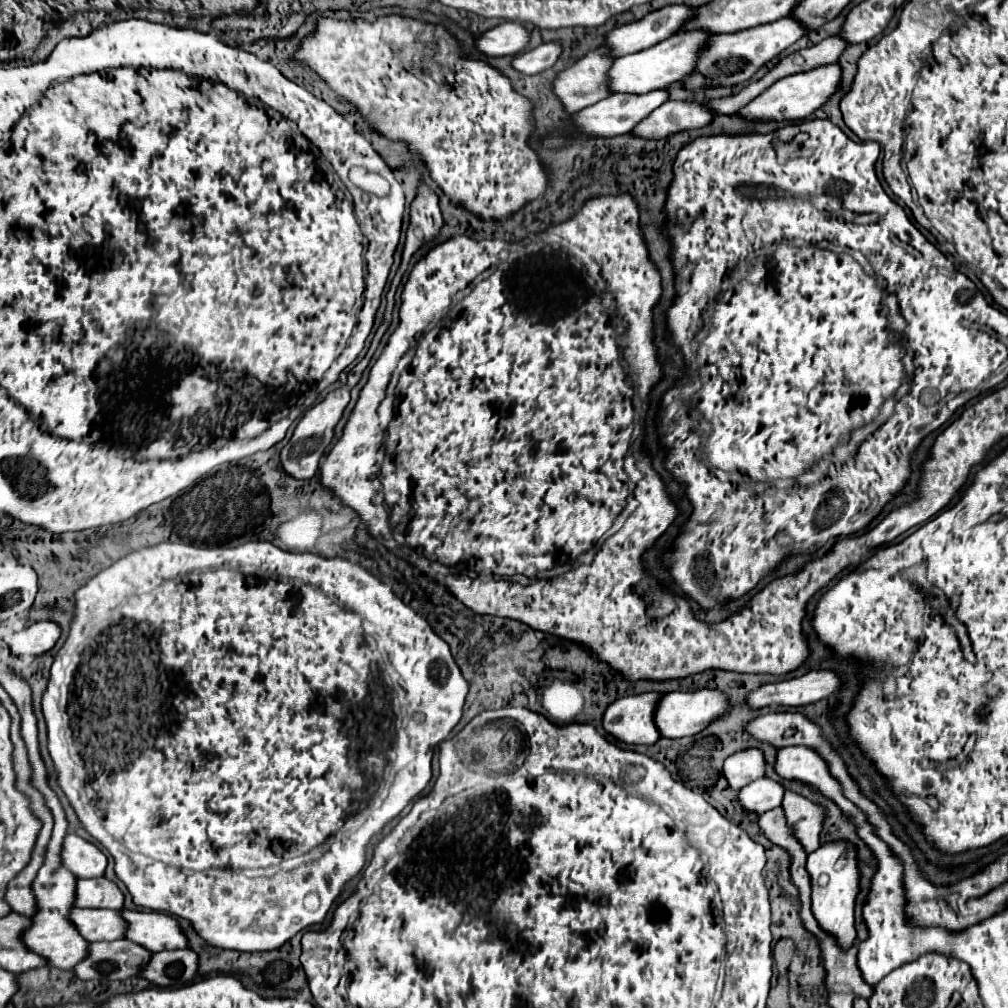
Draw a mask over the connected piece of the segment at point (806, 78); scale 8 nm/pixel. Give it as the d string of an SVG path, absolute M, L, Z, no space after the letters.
M838 62L798 72L794 76L784 76L782 80L772 84L762 96L754 98L748 106L744 106L740 114L750 120L804 120L836 94L840 82L842 82L842 66Z

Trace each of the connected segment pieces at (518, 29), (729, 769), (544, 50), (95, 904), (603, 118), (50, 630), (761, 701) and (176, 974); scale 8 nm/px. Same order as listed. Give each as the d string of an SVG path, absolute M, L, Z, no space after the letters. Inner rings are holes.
M502 22L492 30L484 32L476 46L486 56L508 56L518 54L530 44L530 32L520 22Z
M758 748L736 752L724 762L724 776L728 778L732 790L740 790L750 782L762 778L764 770L766 770L764 752Z
M552 40L552 42L544 42L524 54L518 54L512 60L512 66L522 72L522 74L536 74L542 70L548 70L554 66L554 62L560 58L562 54L562 42Z
M90 878L78 880L78 908L107 908L122 910L124 894L122 890L108 878Z
M650 90L646 94L610 94L608 98L576 112L572 118L576 126L580 128L580 134L586 136L614 136L614 134L624 134L630 132L640 120L644 120L652 110L662 106L668 100L668 90Z
M44 620L44 622L36 622L28 628L24 628L22 632L16 632L8 646L12 650L12 654L22 656L22 654L30 654L30 656L38 656L44 654L48 650L52 650L52 646L56 644L56 640L60 638L62 628L60 624L52 622L52 620Z
M812 670L800 678L766 684L748 694L748 704L754 708L764 706L804 706L828 698L838 692L842 678L836 670Z
M190 948L186 950L172 950L172 952L156 952L150 960L150 966L146 966L146 972L142 970L142 976L158 986L178 986L178 982L190 982L198 972L198 954Z

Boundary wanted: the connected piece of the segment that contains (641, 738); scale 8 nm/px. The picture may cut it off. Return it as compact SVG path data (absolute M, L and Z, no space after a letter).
M644 692L612 702L602 722L606 732L626 744L654 744L660 738L654 722L660 698L660 692Z

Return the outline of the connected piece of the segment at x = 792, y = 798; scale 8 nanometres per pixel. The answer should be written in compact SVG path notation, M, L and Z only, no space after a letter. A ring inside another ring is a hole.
M792 790L784 794L782 808L786 812L788 824L798 832L802 846L806 846L806 852L814 852L820 846L820 832L824 828L826 808Z

